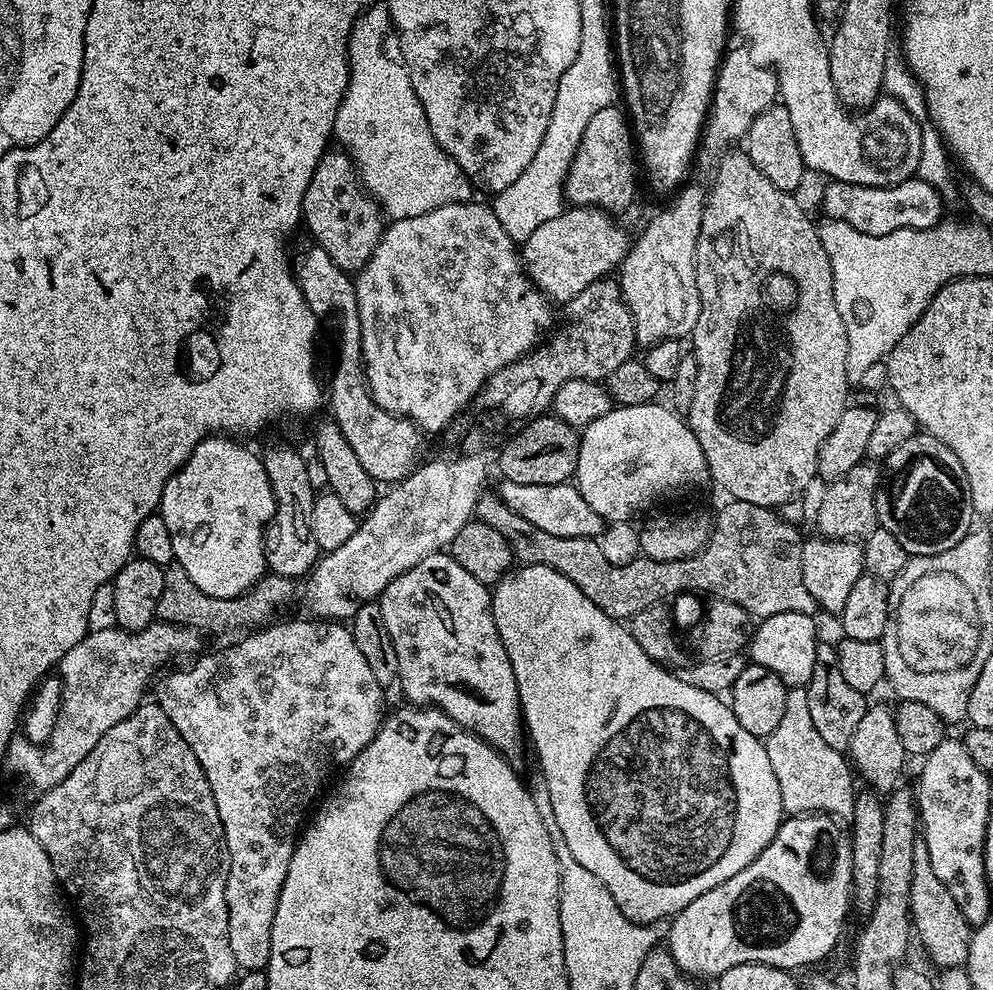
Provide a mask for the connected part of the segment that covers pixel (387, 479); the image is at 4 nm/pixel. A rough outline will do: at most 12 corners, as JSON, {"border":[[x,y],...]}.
{"border":[[315,242],[290,263],[336,343],[330,418],[384,486],[421,463],[425,433],[364,379],[353,277]]}

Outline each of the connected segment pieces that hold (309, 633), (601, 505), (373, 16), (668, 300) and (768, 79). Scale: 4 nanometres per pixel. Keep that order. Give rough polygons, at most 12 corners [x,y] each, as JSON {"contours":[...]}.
{"contours":[[[269,623],[154,684],[268,967],[332,764],[386,719],[351,627]],[[614,406],[574,483],[605,522],[709,479],[685,417]],[[387,3],[348,35],[344,96],[362,132],[334,138],[389,221],[467,204],[408,72],[387,64]],[[685,183],[618,269],[636,343],[698,322],[705,189]],[[747,47],[721,59],[702,148],[743,141],[777,103],[776,73]]]}

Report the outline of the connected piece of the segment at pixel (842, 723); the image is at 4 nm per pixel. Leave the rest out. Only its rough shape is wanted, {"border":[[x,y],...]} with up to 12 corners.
{"border":[[817,643],[806,685],[826,746],[847,753],[870,704],[846,683],[836,644]]}

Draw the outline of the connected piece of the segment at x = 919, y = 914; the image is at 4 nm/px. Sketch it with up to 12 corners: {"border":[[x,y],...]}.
{"border":[[914,842],[915,939],[937,969],[967,965],[973,925]]}

